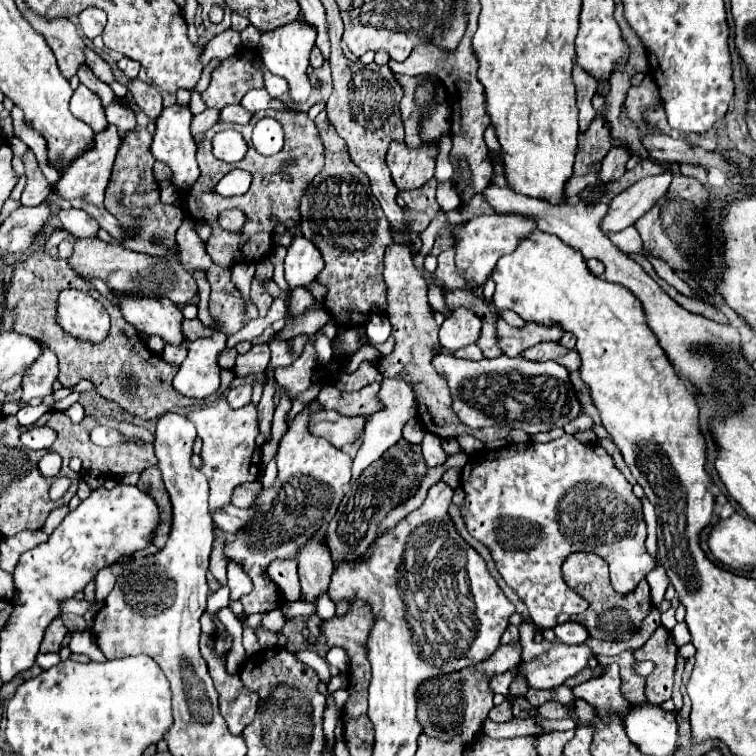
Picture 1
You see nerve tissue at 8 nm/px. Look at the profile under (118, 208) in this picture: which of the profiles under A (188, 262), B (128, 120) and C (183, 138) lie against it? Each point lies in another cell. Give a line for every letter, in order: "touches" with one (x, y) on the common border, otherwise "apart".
A: touches (177, 228)
B: touches (128, 131)
C: touches (151, 150)

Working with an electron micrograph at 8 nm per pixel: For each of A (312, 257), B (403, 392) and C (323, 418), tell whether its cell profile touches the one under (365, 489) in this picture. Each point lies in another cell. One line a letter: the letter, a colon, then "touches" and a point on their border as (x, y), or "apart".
A: apart
B: touches (376, 459)
C: apart

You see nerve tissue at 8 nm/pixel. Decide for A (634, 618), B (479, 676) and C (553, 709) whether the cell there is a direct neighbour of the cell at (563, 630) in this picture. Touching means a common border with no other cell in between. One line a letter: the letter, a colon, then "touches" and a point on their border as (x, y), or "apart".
A: touches (578, 622)
B: apart
C: apart

